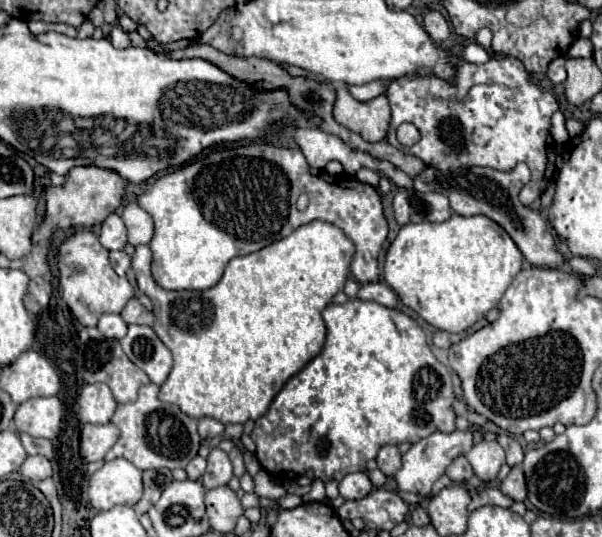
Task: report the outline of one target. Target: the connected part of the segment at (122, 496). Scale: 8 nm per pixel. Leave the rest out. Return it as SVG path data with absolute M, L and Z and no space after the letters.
M126 459L106 461L104 467L98 469L96 473L92 473L92 477L90 477L88 497L90 497L90 505L96 511L108 511L114 505L130 505L132 507L138 503L140 495L142 495L142 471Z

